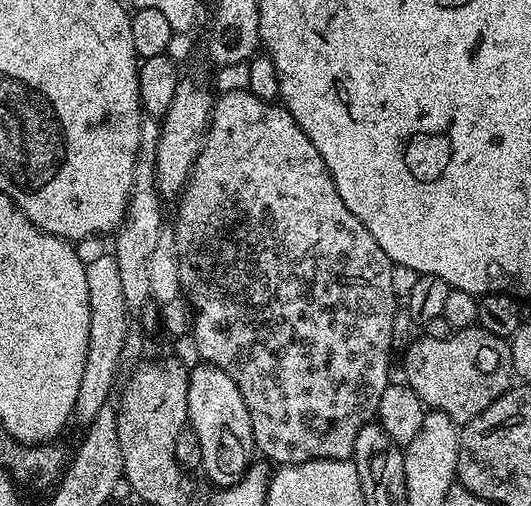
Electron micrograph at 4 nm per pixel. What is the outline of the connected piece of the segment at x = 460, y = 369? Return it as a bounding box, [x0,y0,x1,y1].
[404,325,514,425]

